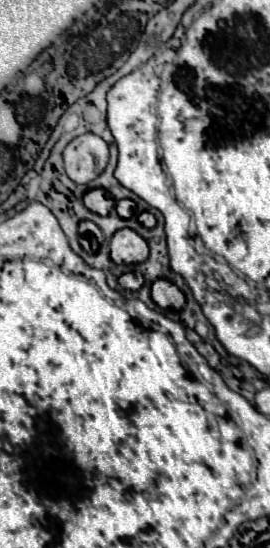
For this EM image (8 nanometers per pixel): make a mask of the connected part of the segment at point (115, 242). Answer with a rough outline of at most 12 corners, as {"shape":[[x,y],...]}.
{"shape":[[119,229],[111,239],[111,259],[133,265],[149,257],[147,241]]}

